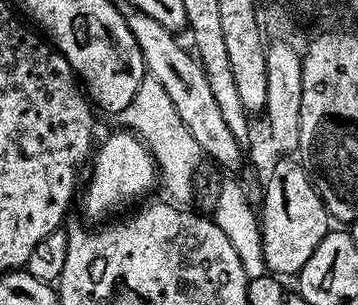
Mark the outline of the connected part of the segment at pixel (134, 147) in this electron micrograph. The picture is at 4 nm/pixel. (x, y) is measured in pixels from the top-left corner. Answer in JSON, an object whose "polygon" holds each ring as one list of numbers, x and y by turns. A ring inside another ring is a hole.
{"polygon":[[131,131,112,134,97,148,92,159,92,177,84,197,84,209,90,217,102,217,131,201,139,202,158,185,156,160,147,145],[141,196,141,197,140,197],[140,197,140,198,139,198]]}

